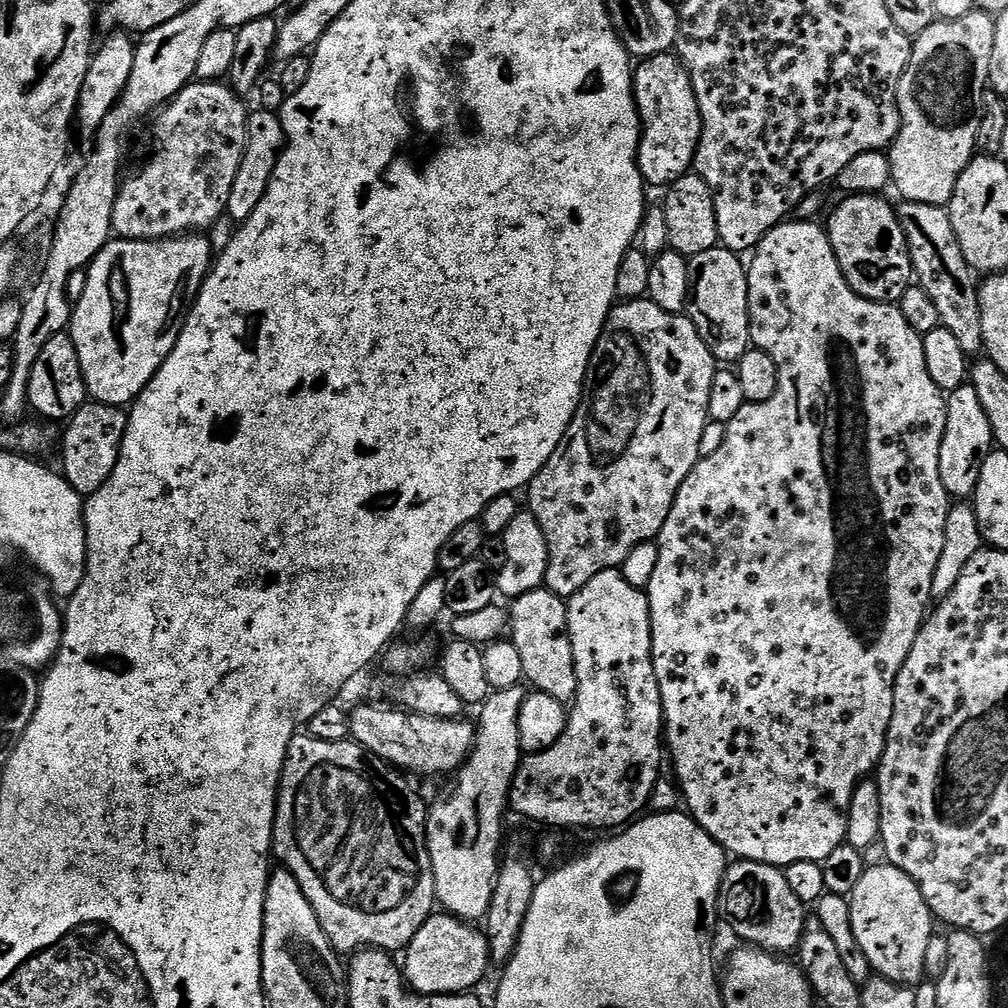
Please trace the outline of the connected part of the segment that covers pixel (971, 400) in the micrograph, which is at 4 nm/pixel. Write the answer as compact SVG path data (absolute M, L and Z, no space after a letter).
M965 382L962 386L958 386L958 390L947 393L946 399L948 401L946 434L942 434L942 450L940 451L938 470L942 478L942 486L948 491L949 497L968 498L975 493L978 486L978 474L982 474L982 462L986 462L986 458L994 450L992 427L990 418L986 418L986 410L982 410L982 401L978 399L978 390L974 390L971 383Z

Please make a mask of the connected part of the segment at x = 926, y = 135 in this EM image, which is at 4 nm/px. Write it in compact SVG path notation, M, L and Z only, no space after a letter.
M974 10L970 14L963 16L960 20L937 19L936 23L931 24L926 30L922 30L922 34L913 39L910 62L898 82L898 90L896 91L896 105L900 111L900 132L896 135L895 140L892 141L886 152L889 160L889 168L892 171L891 187L893 189L896 187L901 192L901 197L904 200L946 206L952 200L954 186L958 186L958 178L962 174L962 170L966 170L966 166L971 162L973 156L977 155L976 139L978 138L978 130L980 129L980 110L982 107L980 99L984 91L989 87L990 77L992 75L995 29L996 21L989 13L983 10Z

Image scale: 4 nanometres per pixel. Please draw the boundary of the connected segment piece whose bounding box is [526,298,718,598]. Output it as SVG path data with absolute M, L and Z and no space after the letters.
M647 298L638 300L626 300L617 303L613 307L612 313L608 315L608 321L604 324L602 334L596 343L596 349L592 355L592 363L588 369L588 377L584 379L584 394L580 398L580 405L554 454L542 466L542 470L532 479L531 484L527 485L528 492L527 511L542 526L542 534L546 534L546 550L548 551L548 565L546 566L546 578L544 587L549 588L554 594L570 598L594 574L602 570L611 568L619 569L626 562L626 554L639 544L647 544L655 541L659 537L662 526L674 506L674 498L686 482L686 478L694 470L694 466L702 457L700 447L702 446L702 430L706 430L708 425L708 407L710 406L710 382L714 382L714 374L718 371L718 361L714 354L710 354L710 346L702 342L702 334L694 326L692 319L687 314L679 312L667 312L662 310L654 301Z

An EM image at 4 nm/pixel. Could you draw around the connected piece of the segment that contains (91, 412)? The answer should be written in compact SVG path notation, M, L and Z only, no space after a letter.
M85 402L67 421L68 429L62 432L62 444L64 440L62 475L80 497L93 496L102 486L102 482L106 482L110 474L114 474L114 466L118 462L127 425L128 412L123 407L95 402Z

